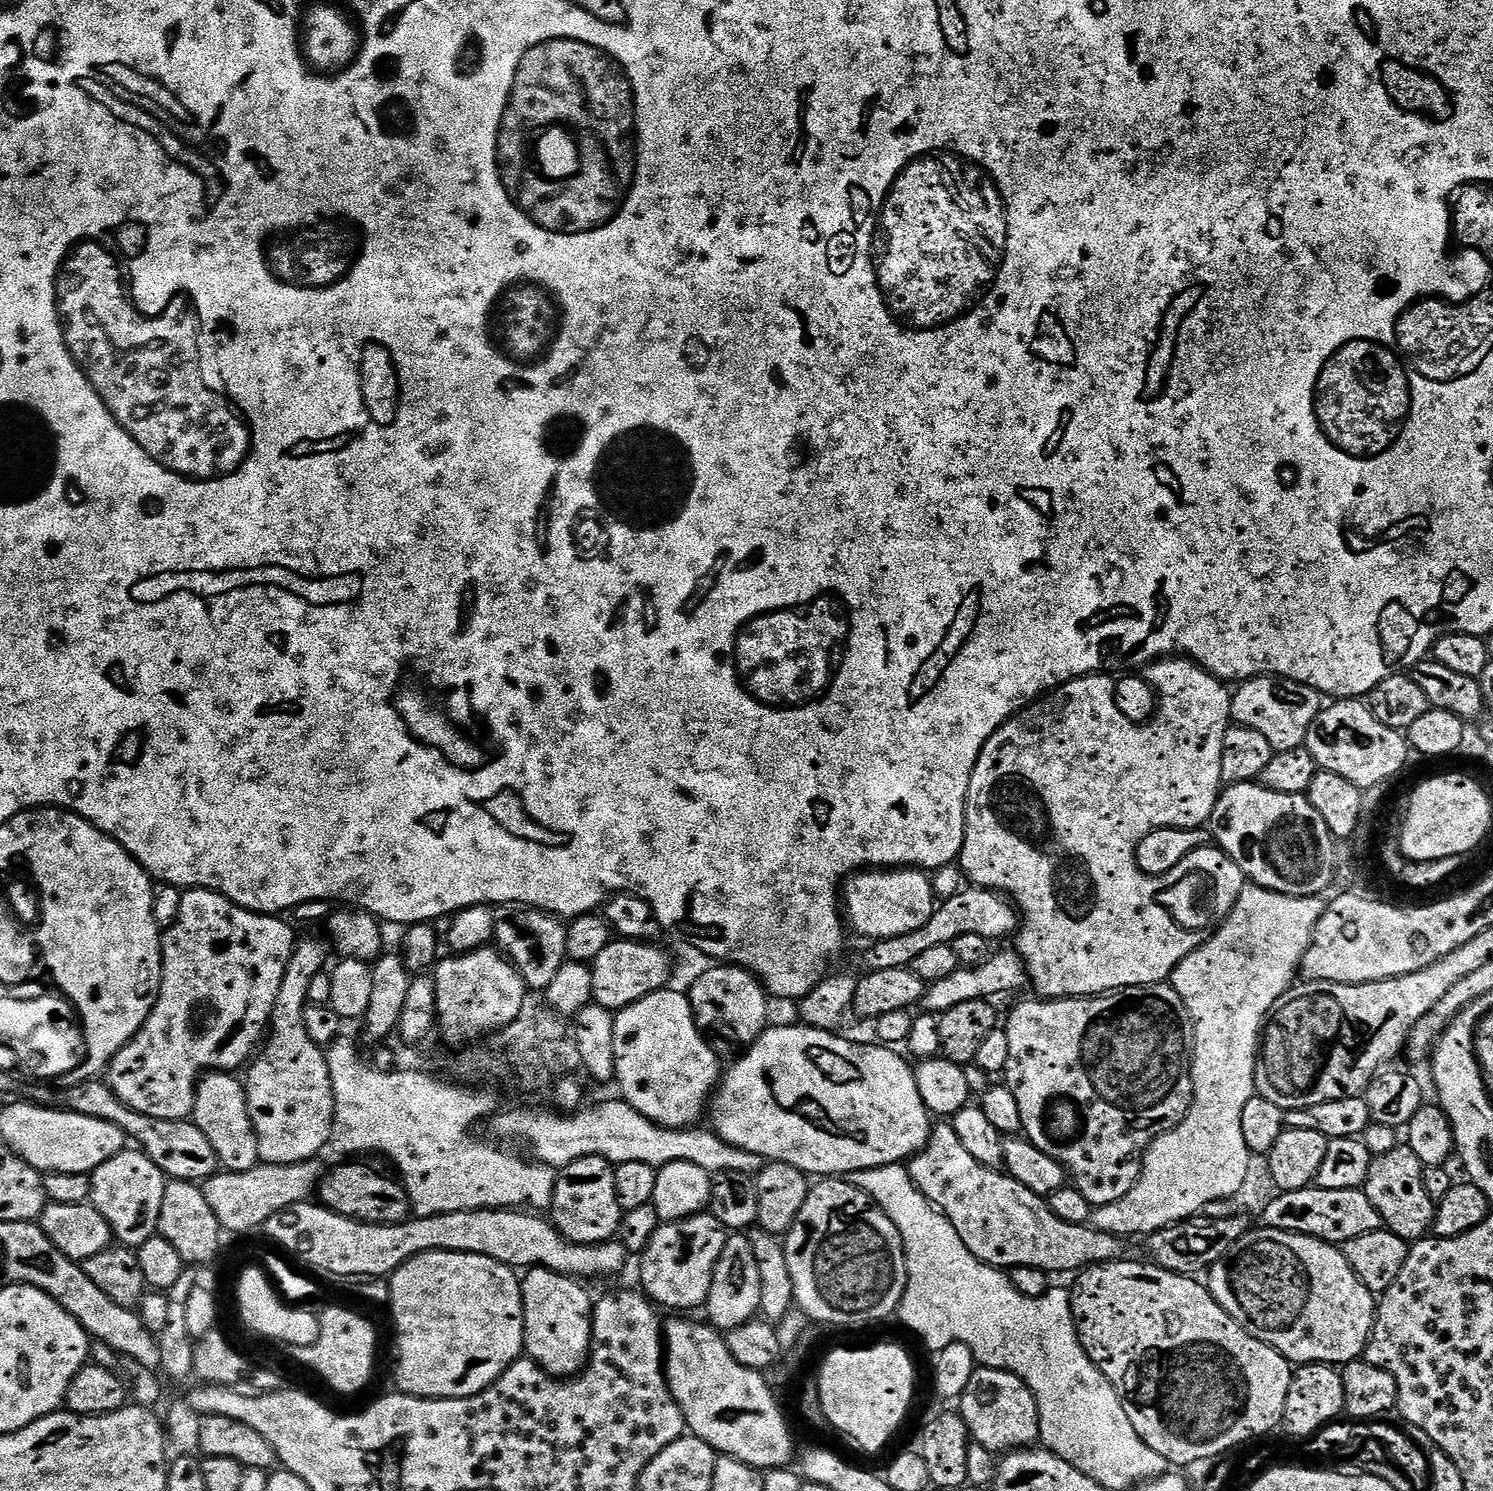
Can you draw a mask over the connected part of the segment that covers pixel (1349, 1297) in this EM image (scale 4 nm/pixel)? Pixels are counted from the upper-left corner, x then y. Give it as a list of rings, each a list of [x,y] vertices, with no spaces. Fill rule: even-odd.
[[[1265,1227],[1249,1248],[1235,1255],[1223,1256],[1213,1264],[1206,1284],[1215,1298],[1258,1342],[1266,1342],[1278,1350],[1293,1365],[1330,1364],[1343,1366],[1363,1357],[1376,1320],[1377,1297],[1354,1274],[1343,1251],[1325,1240],[1303,1236],[1301,1232],[1286,1232]]]

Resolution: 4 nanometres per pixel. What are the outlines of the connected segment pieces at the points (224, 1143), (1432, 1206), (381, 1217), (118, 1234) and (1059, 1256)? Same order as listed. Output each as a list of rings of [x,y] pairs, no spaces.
[[[212,1070],[197,1083],[196,1101],[191,1119],[206,1134],[206,1142],[214,1146],[217,1161],[227,1171],[245,1172],[261,1163],[258,1138],[248,1113],[248,1094],[243,1083],[224,1070]]]
[[[1397,1146],[1388,1154],[1373,1159],[1368,1180],[1362,1189],[1366,1198],[1374,1202],[1374,1210],[1378,1210],[1383,1227],[1409,1242],[1425,1239],[1436,1222],[1438,1204],[1430,1198],[1430,1194],[1426,1194],[1424,1170],[1425,1164],[1414,1154],[1414,1150],[1408,1146]]]
[[[340,1164],[329,1176],[327,1173],[321,1179],[318,1196],[321,1196],[319,1199],[323,1207],[362,1224],[402,1224],[410,1216],[408,1192],[403,1183],[393,1180],[379,1176],[374,1169],[364,1164]]]
[[[125,1150],[114,1158],[102,1162],[91,1172],[92,1207],[106,1218],[112,1228],[112,1235],[121,1245],[133,1250],[139,1249],[151,1236],[157,1235],[162,1214],[162,1194],[166,1177],[143,1150]]]
[[[937,1123],[927,1146],[909,1159],[906,1167],[916,1189],[948,1217],[970,1254],[992,1268],[1040,1268],[1049,1274],[1076,1274],[1089,1266],[1107,1264],[1121,1255],[1121,1237],[1064,1221],[1055,1215],[1045,1197],[1034,1194],[1003,1171],[980,1165],[962,1146],[951,1123]]]

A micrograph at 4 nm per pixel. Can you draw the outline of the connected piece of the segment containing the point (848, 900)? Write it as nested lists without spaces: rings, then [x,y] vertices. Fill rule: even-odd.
[[[861,870],[855,873],[842,888],[842,904],[850,928],[852,923],[858,935],[869,936],[869,941],[875,942],[910,934],[926,926],[934,903],[932,884],[924,876],[927,875],[920,870]]]

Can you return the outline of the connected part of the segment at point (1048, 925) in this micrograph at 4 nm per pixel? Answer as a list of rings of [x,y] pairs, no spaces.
[[[1164,658],[1147,665],[1146,672],[1148,672],[1146,680],[1155,689],[1158,703],[1155,715],[1143,726],[1137,726],[1118,710],[1115,704],[1117,683],[1115,679],[1104,676],[1105,674],[1080,676],[1077,680],[1066,681],[1059,688],[1017,712],[1011,720],[1007,720],[986,742],[974,766],[974,774],[970,778],[968,805],[964,815],[964,845],[958,857],[958,865],[960,864],[961,870],[972,879],[973,885],[1007,894],[1013,901],[1020,900],[1018,908],[1022,913],[1022,927],[1018,932],[1018,937],[1020,936],[1018,951],[1020,959],[1028,970],[1030,984],[1033,984],[1040,991],[1037,993],[1044,998],[1091,998],[1101,994],[1111,994],[1117,990],[1163,985],[1171,977],[1172,971],[1182,962],[1182,958],[1186,958],[1194,949],[1201,948],[1208,941],[1210,932],[1207,927],[1183,929],[1174,922],[1174,918],[1158,902],[1162,891],[1177,885],[1190,873],[1203,872],[1209,882],[1208,893],[1203,898],[1203,907],[1208,910],[1212,908],[1218,916],[1225,916],[1232,912],[1248,882],[1241,867],[1224,851],[1212,844],[1190,852],[1175,868],[1161,876],[1148,876],[1134,859],[1136,847],[1156,829],[1191,829],[1209,823],[1216,799],[1220,797],[1222,791],[1222,742],[1226,738],[1226,730],[1233,723],[1232,692],[1224,689],[1227,688],[1225,681],[1211,676],[1206,669],[1191,659]]]

